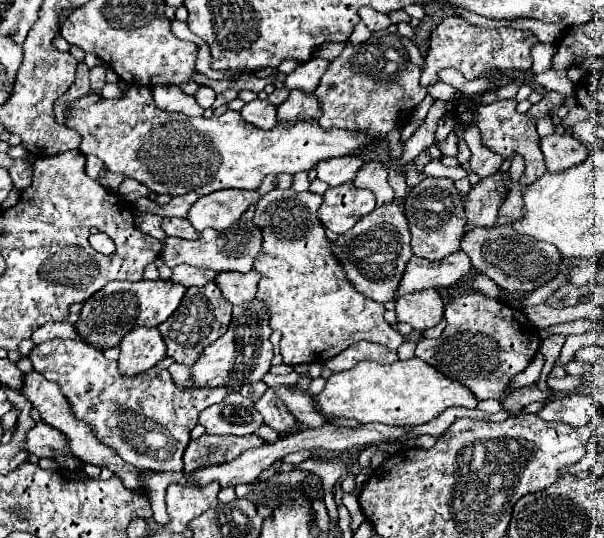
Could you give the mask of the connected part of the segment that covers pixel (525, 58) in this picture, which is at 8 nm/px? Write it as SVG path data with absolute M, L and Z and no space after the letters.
M445 17L429 37L429 51L425 55L423 71L421 71L421 87L429 89L439 81L439 71L445 67L453 67L463 73L465 79L473 81L489 73L509 73L509 71L527 71L531 69L531 49L539 43L533 31L521 31L513 27L499 29L481 29L469 25L461 17Z

